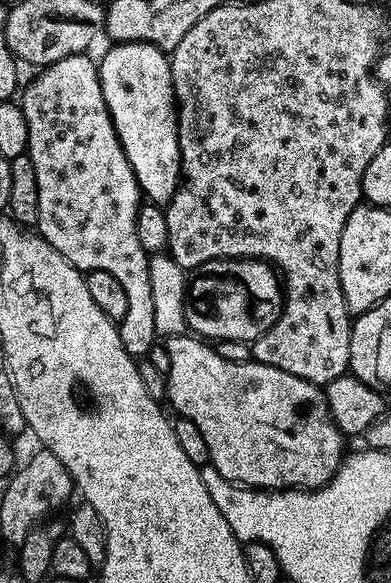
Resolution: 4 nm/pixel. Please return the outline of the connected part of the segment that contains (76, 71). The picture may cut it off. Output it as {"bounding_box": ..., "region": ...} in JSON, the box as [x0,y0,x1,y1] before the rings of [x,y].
{"bounding_box":[21,54,157,358],"region":[[[87,54],[70,56],[46,65],[42,70],[36,71],[39,73],[28,82],[27,89],[24,90],[23,97],[21,97],[25,123],[29,125],[29,142],[25,155],[33,162],[33,174],[37,174],[37,218],[39,219],[37,232],[45,242],[49,242],[49,246],[53,246],[53,250],[57,250],[57,254],[61,254],[80,272],[86,274],[93,270],[105,270],[109,274],[113,274],[113,278],[117,278],[117,282],[121,282],[121,287],[125,289],[125,298],[129,298],[129,310],[125,310],[125,318],[118,321],[117,324],[121,346],[125,346],[125,350],[130,356],[145,358],[157,342],[157,337],[153,326],[153,286],[149,286],[149,253],[142,248],[141,241],[137,238],[141,193],[137,178],[133,174],[133,166],[129,162],[129,158],[125,158],[125,150],[117,138],[117,130],[113,126],[111,115],[105,106],[103,83],[99,81],[99,65],[94,59],[91,61],[89,57],[90,55]]]}

